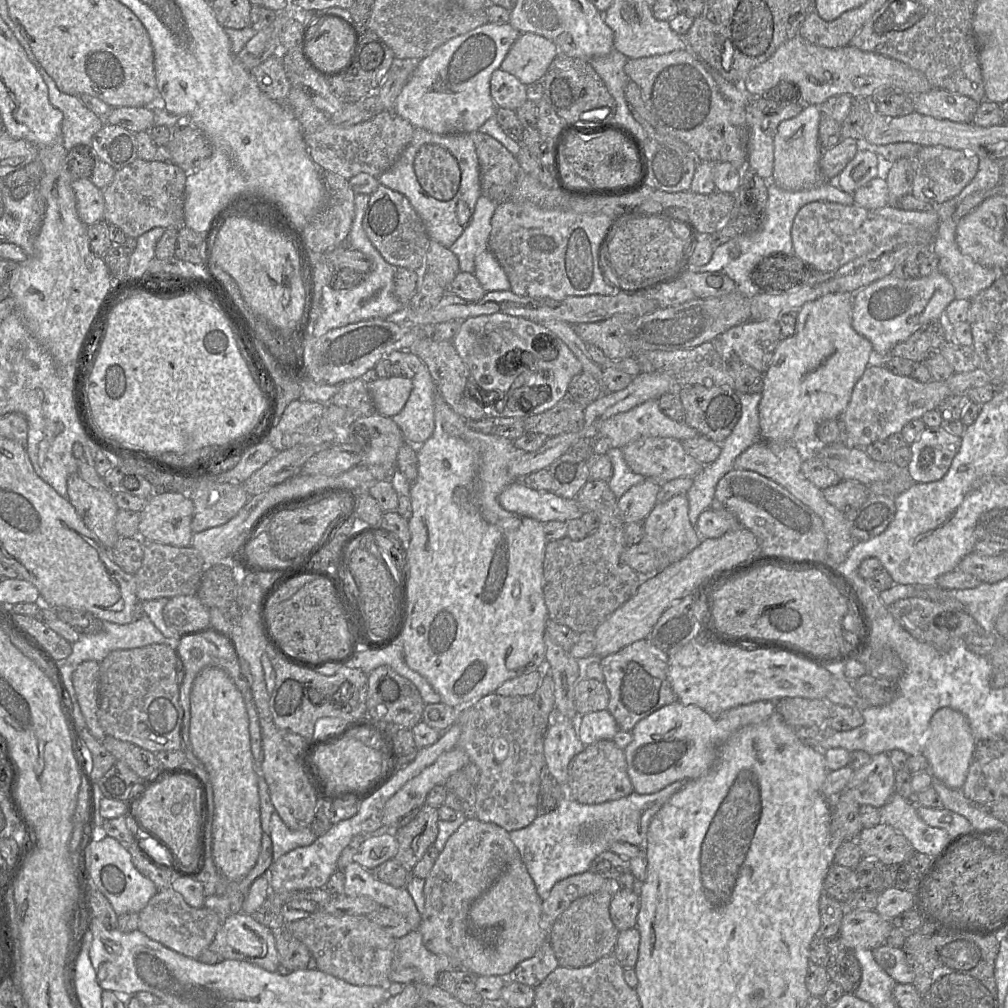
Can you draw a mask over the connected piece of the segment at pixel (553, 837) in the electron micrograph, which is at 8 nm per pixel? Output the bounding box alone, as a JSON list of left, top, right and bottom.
[509,781,688,900]

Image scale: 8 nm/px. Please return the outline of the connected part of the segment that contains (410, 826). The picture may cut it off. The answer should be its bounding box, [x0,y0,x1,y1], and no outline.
[395,804,438,872]

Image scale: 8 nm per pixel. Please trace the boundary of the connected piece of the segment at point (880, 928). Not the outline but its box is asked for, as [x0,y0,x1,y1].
[838,910,892,950]

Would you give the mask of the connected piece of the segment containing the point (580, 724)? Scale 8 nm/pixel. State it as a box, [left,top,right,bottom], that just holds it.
[577,710,618,746]

